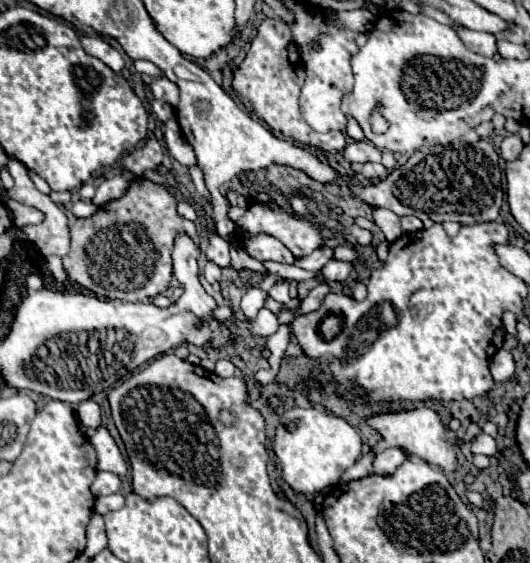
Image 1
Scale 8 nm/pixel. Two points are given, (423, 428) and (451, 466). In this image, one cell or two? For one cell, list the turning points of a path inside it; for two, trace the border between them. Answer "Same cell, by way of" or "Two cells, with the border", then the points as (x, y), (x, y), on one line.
Same cell, by way of (432, 447)

